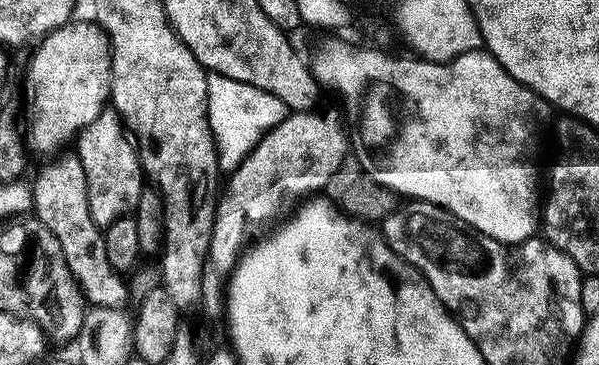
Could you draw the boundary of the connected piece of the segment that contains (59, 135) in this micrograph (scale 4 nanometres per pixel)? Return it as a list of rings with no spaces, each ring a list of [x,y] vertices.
[[[71,21],[69,23],[66,23],[63,27],[57,27],[55,31],[51,31],[49,35],[45,36],[45,38],[43,38],[41,42],[37,44],[37,46],[38,45],[39,47],[36,48],[34,51],[34,56],[32,56],[30,59],[30,68],[28,68],[26,71],[26,79],[28,82],[30,82],[30,91],[32,94],[34,94],[34,100],[32,100],[30,103],[31,123],[30,123],[30,135],[28,131],[28,143],[31,148],[33,148],[32,146],[34,146],[35,149],[38,151],[50,151],[51,150],[50,152],[53,152],[55,149],[58,149],[58,148],[53,149],[53,147],[60,146],[62,141],[66,141],[68,139],[73,140],[75,136],[77,136],[78,132],[81,131],[82,128],[86,127],[87,124],[91,123],[94,120],[94,118],[97,117],[97,115],[99,115],[101,111],[103,111],[104,109],[104,103],[102,103],[102,101],[104,99],[107,100],[107,97],[110,94],[110,36],[107,35],[106,32],[102,30],[101,26],[99,26],[97,22],[91,21],[91,23],[77,23],[77,21]]]

